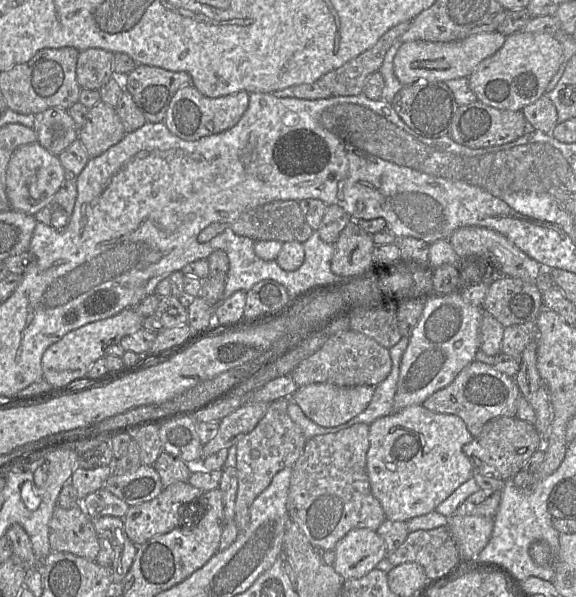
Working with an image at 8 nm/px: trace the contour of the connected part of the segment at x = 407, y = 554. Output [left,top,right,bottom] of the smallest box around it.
[386,526,459,578]

